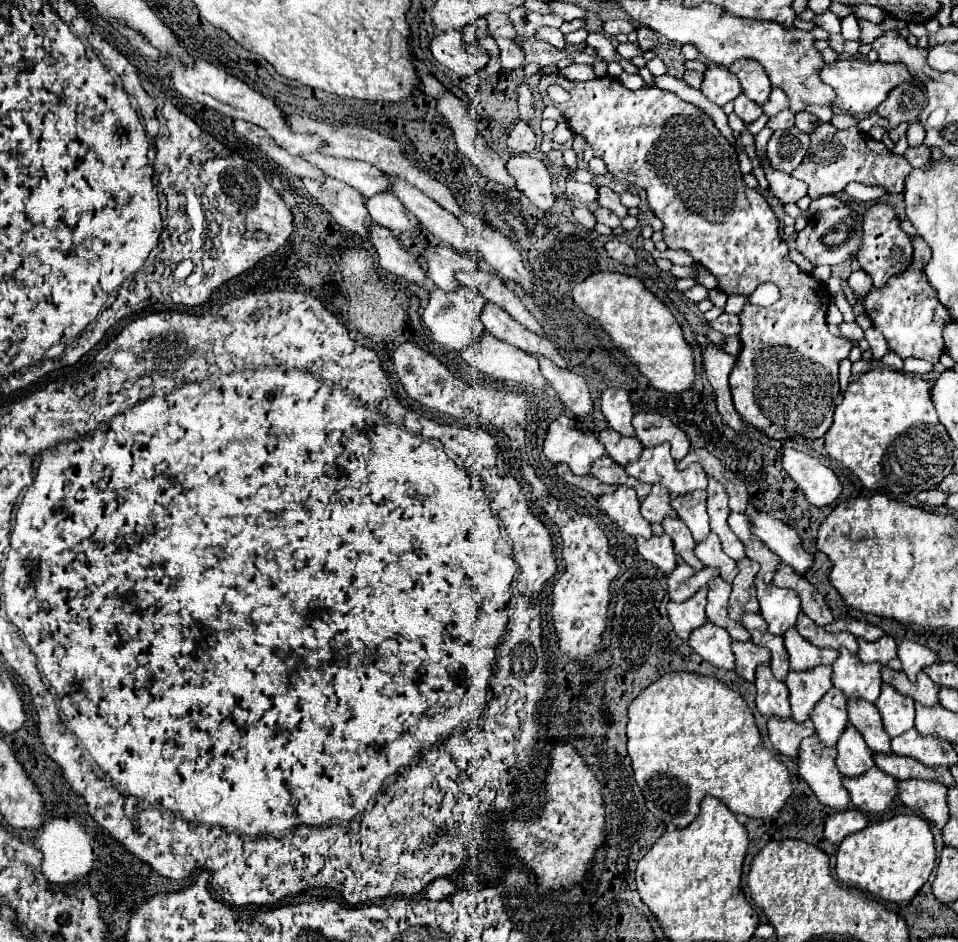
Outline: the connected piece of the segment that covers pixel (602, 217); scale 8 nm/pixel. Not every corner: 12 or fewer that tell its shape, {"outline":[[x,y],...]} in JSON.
{"outline":[[598,207],[594,211],[598,223],[604,223],[612,229],[620,225],[610,209]]}

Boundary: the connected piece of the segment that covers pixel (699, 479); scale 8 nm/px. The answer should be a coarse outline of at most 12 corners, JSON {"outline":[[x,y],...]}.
{"outline":[[670,445],[644,447],[626,473],[672,495],[708,485],[702,465],[676,469]]}

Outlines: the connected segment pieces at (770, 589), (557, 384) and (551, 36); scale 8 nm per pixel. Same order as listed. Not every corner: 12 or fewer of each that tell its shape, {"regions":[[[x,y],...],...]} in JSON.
{"regions":[[[754,579],[768,631],[796,625],[800,597],[792,589]],[[538,357],[540,371],[564,407],[584,417],[592,399],[582,375]],[[542,27],[538,37],[556,49],[566,47],[566,37],[560,29]]]}

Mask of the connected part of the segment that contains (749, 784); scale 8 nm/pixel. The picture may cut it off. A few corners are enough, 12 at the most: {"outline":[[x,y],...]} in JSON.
{"outline":[[670,673],[628,711],[650,813],[706,795],[770,817],[792,795],[728,685]]}

